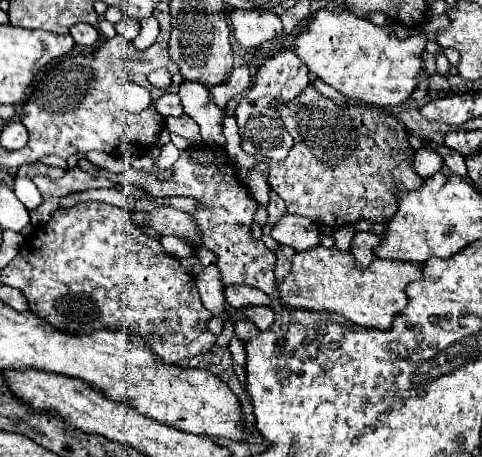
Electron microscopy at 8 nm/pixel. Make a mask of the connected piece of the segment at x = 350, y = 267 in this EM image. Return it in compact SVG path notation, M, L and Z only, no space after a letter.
M311 248L311 252L297 252L291 260L291 270L285 280L275 282L279 296L285 304L305 310L331 310L357 326L363 328L391 328L397 312L407 306L405 286L423 276L419 264L395 262L395 260L373 260L369 268L361 270L355 266L349 252L333 248Z

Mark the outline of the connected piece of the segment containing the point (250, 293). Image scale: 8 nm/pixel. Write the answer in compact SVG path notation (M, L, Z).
M227 286L225 288L225 300L233 306L233 308L243 308L243 306L255 306L255 304L263 304L269 306L271 300L267 294L255 290L255 288L247 288L247 286Z

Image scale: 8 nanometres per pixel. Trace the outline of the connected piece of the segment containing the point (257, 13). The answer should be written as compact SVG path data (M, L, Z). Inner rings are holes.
M235 10L231 14L231 30L243 48L259 48L263 42L283 34L281 18L265 10Z

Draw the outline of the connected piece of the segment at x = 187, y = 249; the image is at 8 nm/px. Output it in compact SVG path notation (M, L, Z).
M163 236L161 238L161 246L167 254L175 256L175 258L185 258L185 254L193 254L193 246L187 240L181 238L171 238L171 236Z

